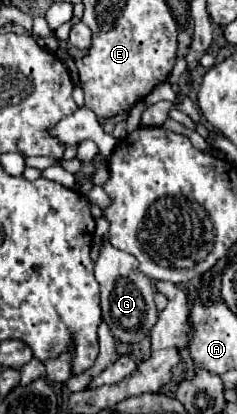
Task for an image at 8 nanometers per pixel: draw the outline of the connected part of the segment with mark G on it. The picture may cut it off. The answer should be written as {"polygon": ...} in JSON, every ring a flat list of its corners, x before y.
{"polygon":[[105,239,99,251,99,259,95,261,95,279,101,285,103,319,109,323,113,335,127,345,145,339,149,329,155,325,159,311,153,303,153,281,139,271,139,261,131,253,113,247]]}

